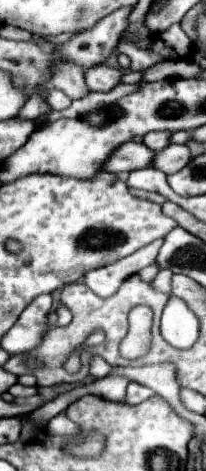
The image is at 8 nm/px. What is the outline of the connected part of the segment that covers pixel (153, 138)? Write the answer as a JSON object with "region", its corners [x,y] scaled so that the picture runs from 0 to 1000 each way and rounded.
{"region":[[[738,278],[738,282],[699,287],[699,308],[748,321],[786,321],[796,312],[825,308],[825,291],[835,291],[835,282],[816,282],[816,278]]]}

